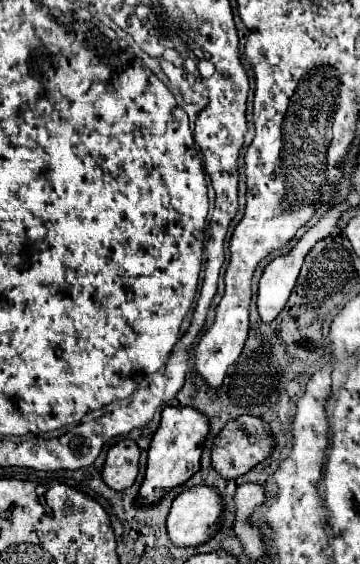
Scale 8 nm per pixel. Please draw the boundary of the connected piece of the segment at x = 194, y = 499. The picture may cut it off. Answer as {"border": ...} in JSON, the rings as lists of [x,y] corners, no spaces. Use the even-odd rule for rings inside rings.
{"border":[[[200,485],[200,487],[184,489],[174,499],[166,519],[166,531],[174,547],[198,547],[206,543],[212,535],[216,535],[216,531],[220,529],[220,523],[222,523],[222,503],[216,489]]]}

